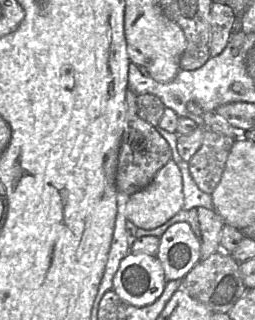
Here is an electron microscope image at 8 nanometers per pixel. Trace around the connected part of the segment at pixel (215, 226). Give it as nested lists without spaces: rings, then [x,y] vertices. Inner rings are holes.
[[[195,207],[188,212],[192,231],[200,241],[200,259],[206,259],[219,251],[223,219],[212,209]]]

